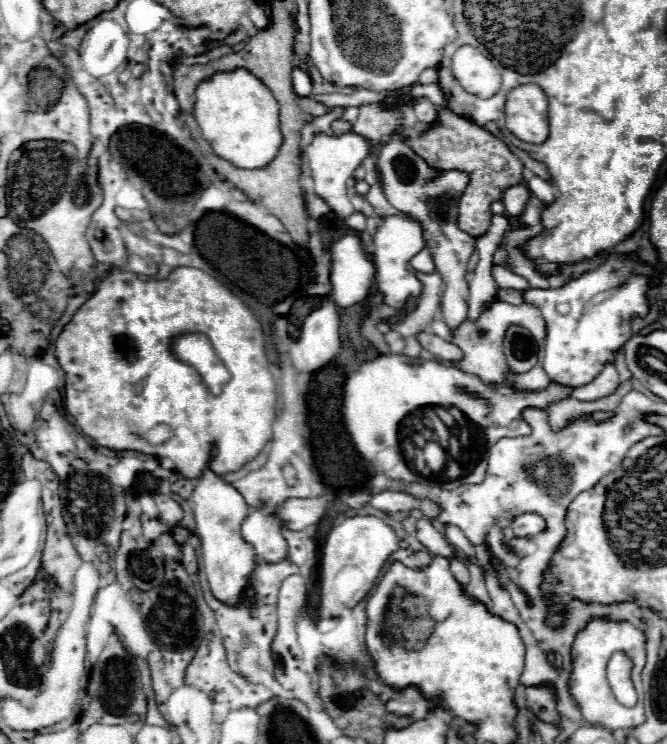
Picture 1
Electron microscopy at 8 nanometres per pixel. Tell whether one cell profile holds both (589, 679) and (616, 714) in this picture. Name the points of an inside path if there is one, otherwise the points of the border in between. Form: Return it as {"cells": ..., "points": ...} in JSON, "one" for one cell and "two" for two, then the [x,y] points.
{"cells":"one","points":[[598,696]]}

